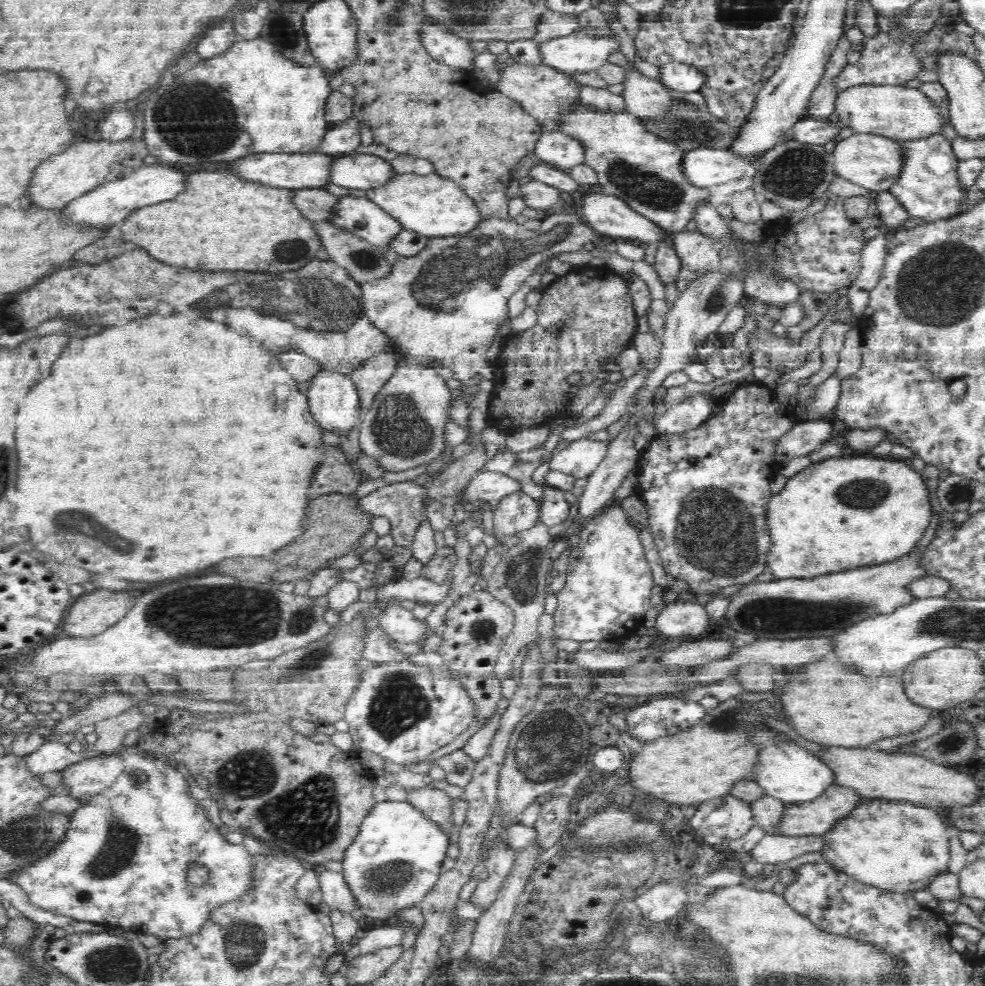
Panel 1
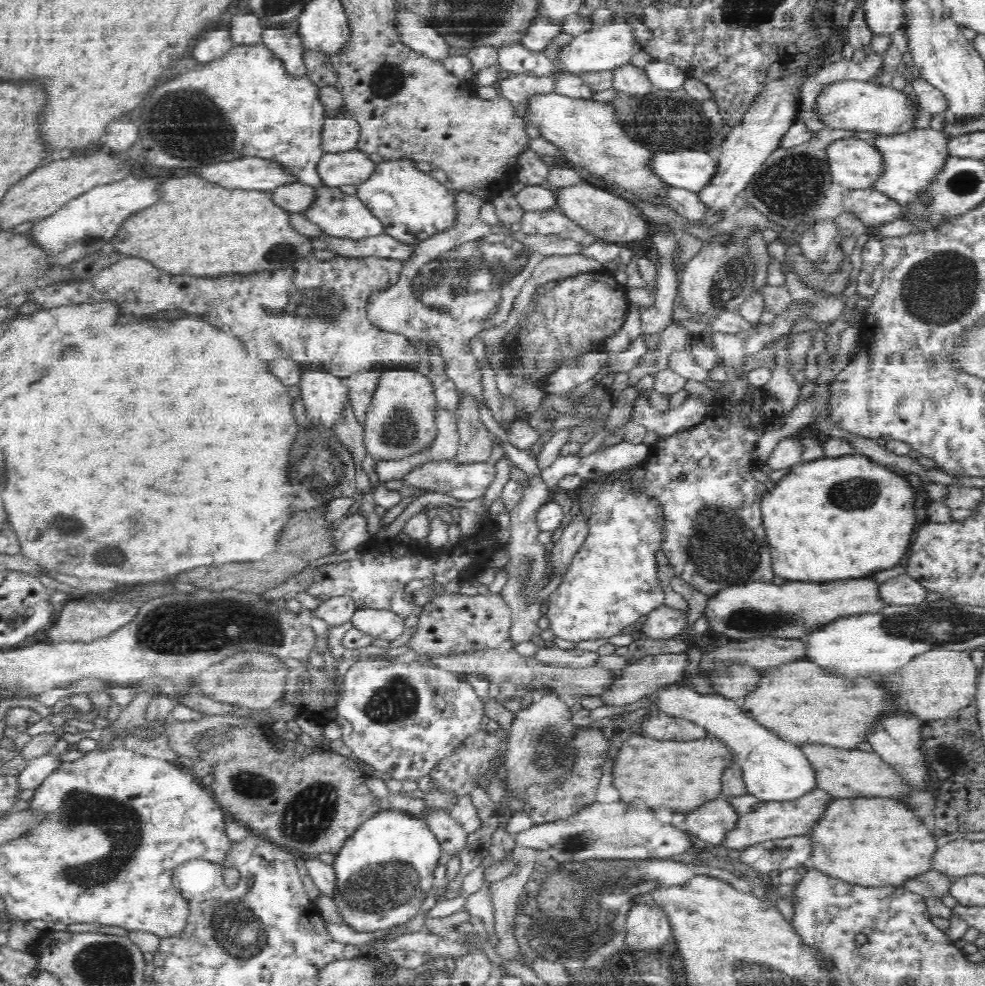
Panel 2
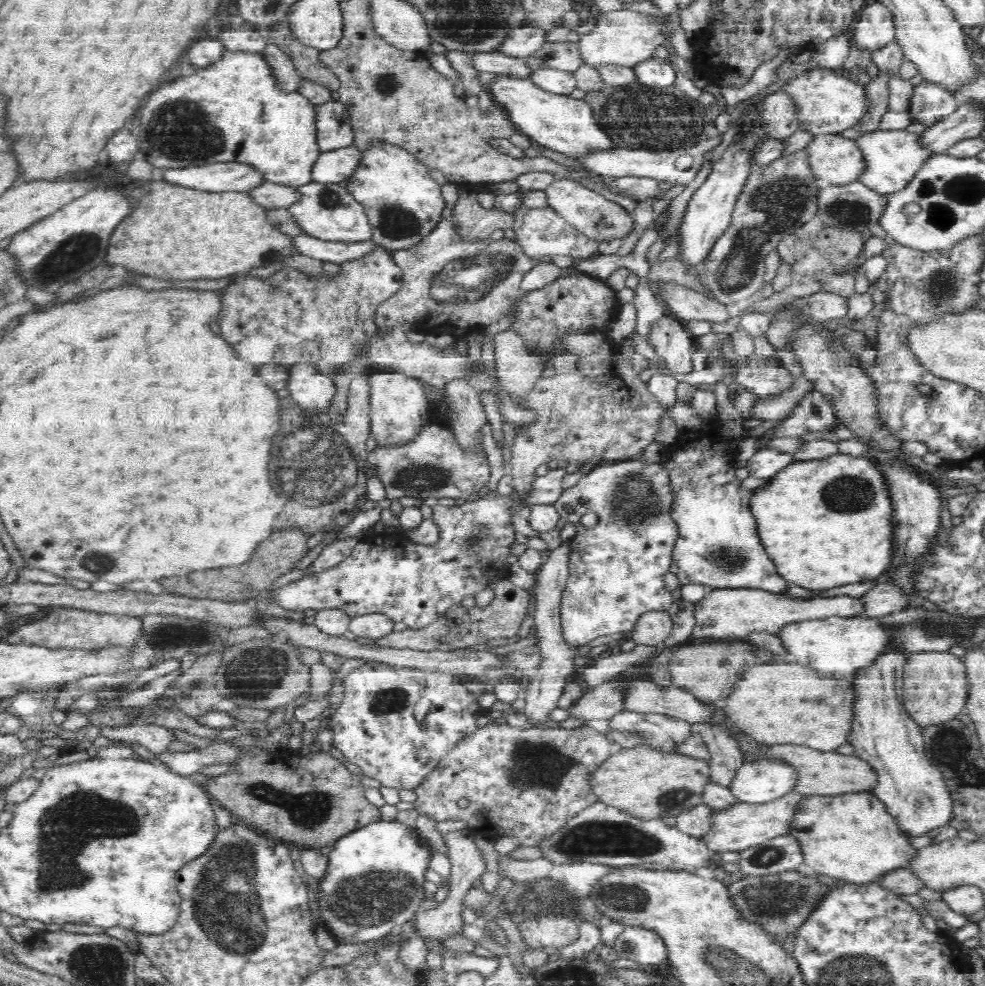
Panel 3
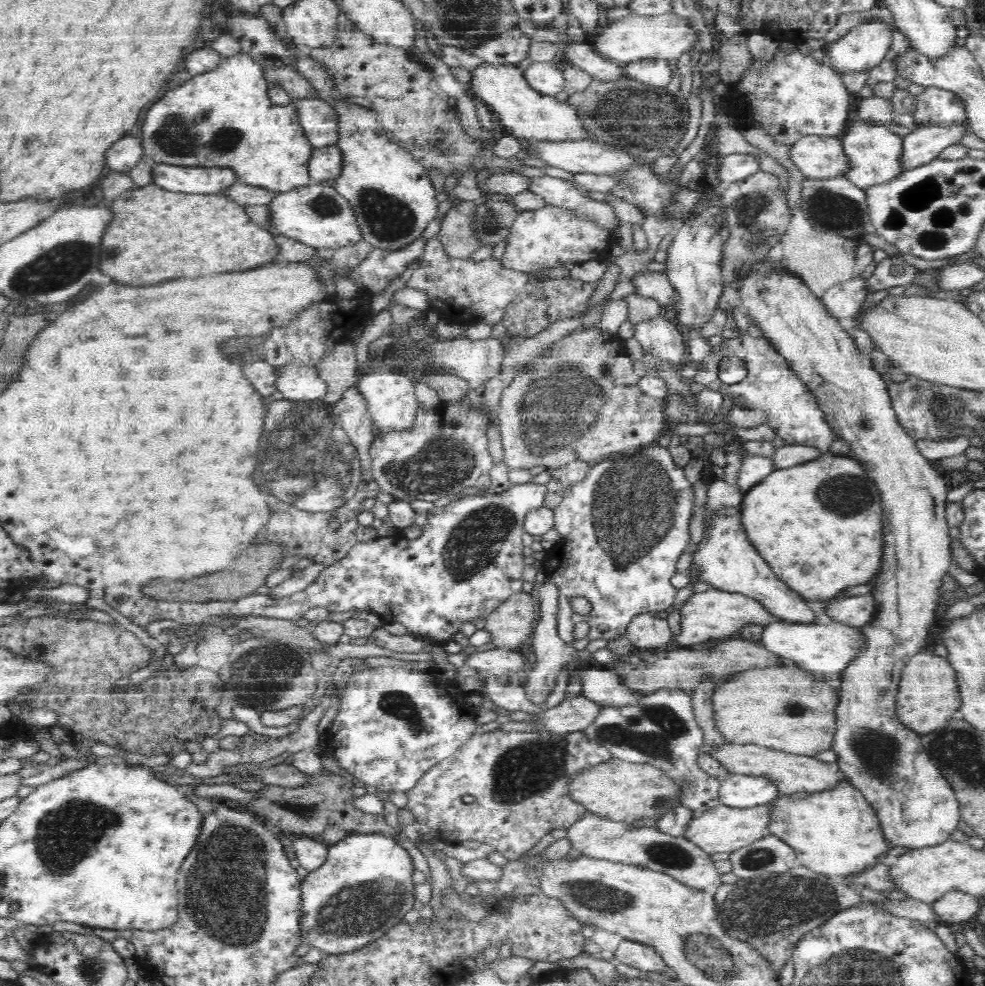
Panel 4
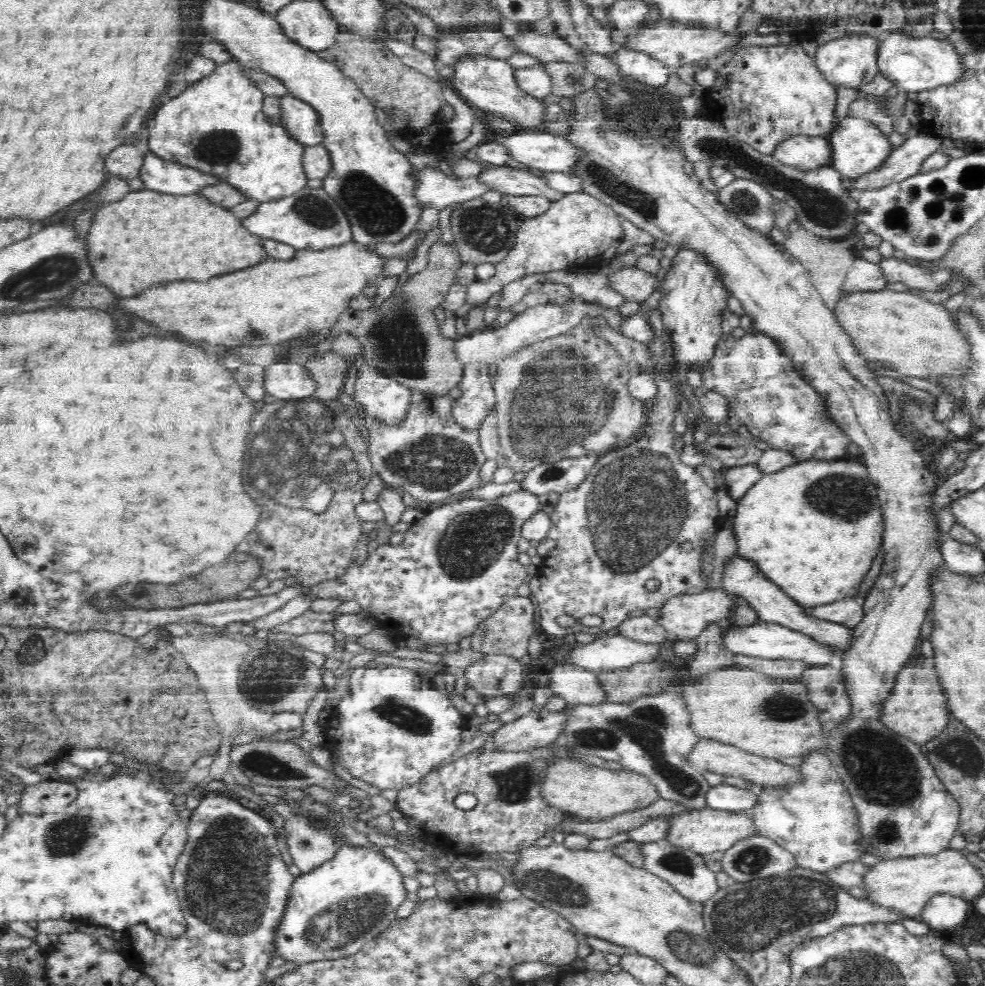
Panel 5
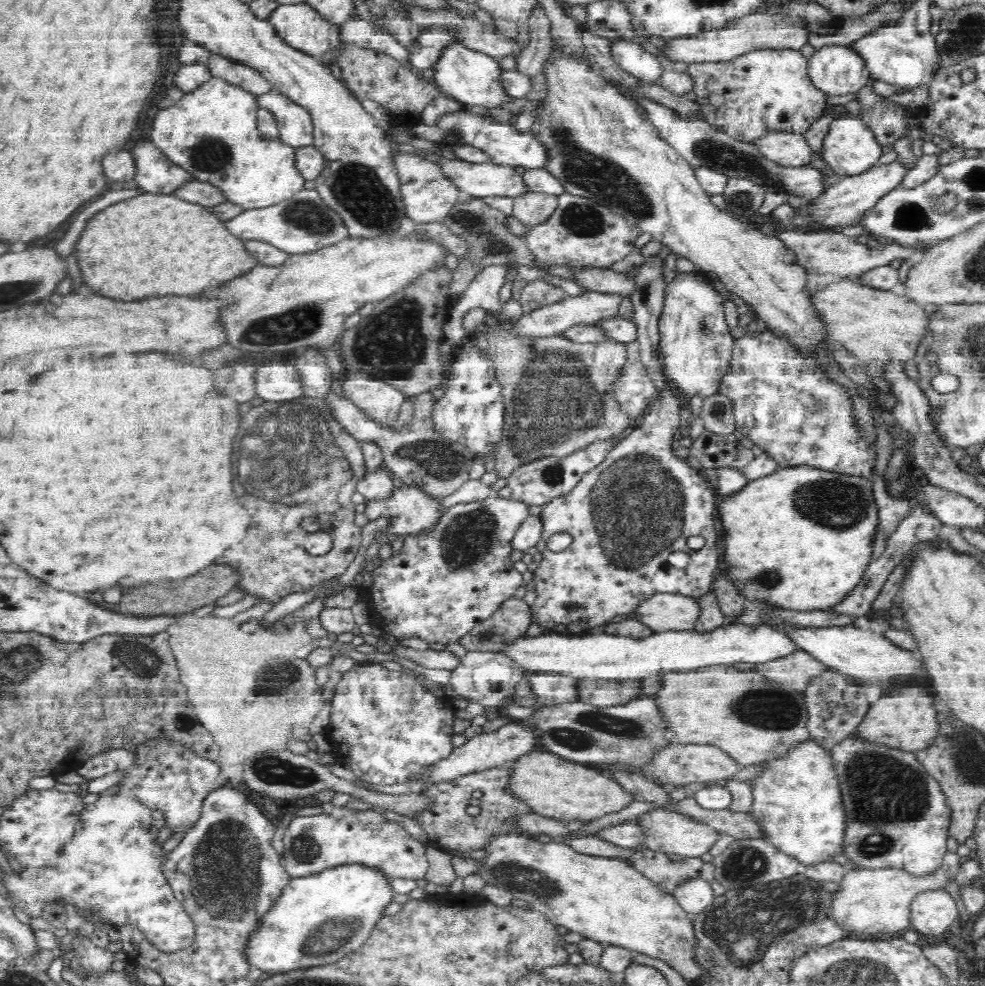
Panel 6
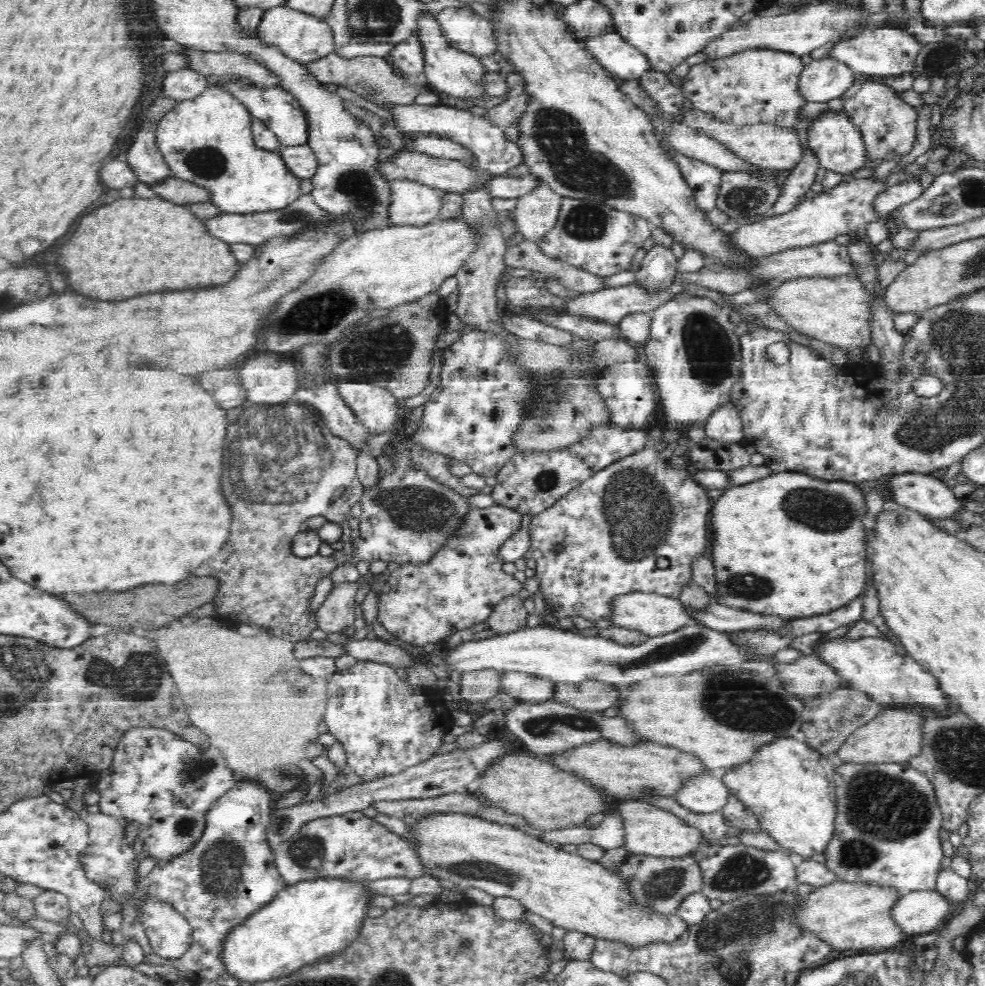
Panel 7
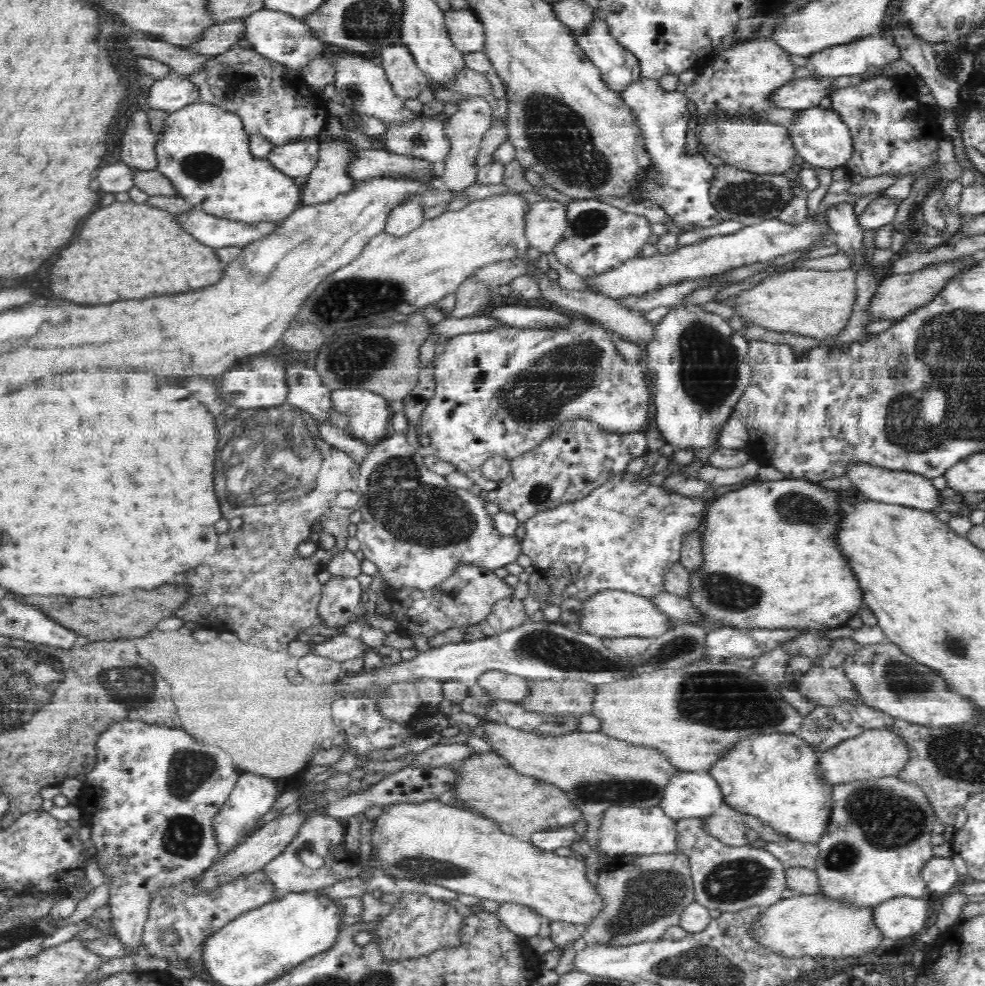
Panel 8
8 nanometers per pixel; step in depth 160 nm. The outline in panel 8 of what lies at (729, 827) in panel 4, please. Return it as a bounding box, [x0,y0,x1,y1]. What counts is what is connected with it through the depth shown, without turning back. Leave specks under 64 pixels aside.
[599,804,681,859]

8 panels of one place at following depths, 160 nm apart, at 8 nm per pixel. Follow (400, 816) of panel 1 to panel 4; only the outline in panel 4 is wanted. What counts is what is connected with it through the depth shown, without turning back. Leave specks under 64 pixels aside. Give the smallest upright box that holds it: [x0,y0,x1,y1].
[302,832,418,955]

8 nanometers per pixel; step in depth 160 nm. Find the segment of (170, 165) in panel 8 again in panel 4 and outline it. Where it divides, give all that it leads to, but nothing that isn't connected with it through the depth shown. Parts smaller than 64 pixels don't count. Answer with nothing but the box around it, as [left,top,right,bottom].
[142,52,316,193]

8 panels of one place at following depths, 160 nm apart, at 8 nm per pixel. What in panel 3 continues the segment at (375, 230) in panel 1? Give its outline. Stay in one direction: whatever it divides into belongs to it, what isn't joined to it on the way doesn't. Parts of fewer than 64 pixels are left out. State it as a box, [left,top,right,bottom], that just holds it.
[289,181,373,240]

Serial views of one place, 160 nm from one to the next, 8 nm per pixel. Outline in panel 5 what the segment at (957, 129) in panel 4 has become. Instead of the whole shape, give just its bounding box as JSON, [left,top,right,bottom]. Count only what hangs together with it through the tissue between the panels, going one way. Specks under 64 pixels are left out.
[850,133,941,194]

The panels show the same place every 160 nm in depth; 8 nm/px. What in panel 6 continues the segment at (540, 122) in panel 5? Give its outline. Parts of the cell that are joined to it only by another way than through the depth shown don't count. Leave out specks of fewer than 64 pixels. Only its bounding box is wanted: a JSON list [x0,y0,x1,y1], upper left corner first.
[434,43,514,108]

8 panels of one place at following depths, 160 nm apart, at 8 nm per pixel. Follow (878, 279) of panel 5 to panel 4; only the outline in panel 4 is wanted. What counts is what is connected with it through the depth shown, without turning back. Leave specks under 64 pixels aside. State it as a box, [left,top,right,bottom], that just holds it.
[819,276,865,320]

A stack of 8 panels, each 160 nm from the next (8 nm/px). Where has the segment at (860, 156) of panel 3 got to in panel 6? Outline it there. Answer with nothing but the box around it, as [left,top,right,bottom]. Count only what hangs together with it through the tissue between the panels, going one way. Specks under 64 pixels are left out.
[755,133,816,167]

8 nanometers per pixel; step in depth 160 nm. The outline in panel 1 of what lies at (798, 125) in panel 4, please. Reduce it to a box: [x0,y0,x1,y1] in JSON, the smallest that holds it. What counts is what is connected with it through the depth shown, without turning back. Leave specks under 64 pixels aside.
[835,85,949,141]

